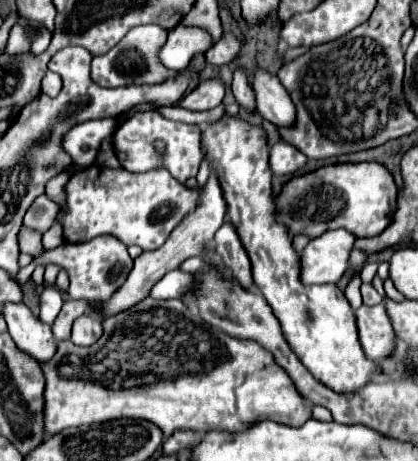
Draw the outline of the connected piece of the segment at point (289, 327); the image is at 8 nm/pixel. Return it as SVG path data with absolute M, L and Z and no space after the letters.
M225 117L223 127L227 125L227 131L219 133L203 133L201 143L209 149L209 161L211 167L217 171L223 195L227 199L227 217L239 231L239 237L243 241L243 247L251 259L253 265L253 279L265 301L269 303L273 315L281 323L281 331L285 341L289 343L291 351L299 357L299 361L309 369L309 373L337 393L355 393L363 389L369 381L373 381L377 375L381 375L381 367L377 361L371 361L365 357L359 337L357 337L357 323L355 313L351 305L347 303L343 291L337 289L337 285L311 285L305 287L299 279L299 255L293 249L291 235L287 227L275 223L275 203L273 203L273 191L271 191L271 169L269 169L269 147L267 137L261 127L249 125L235 117Z

